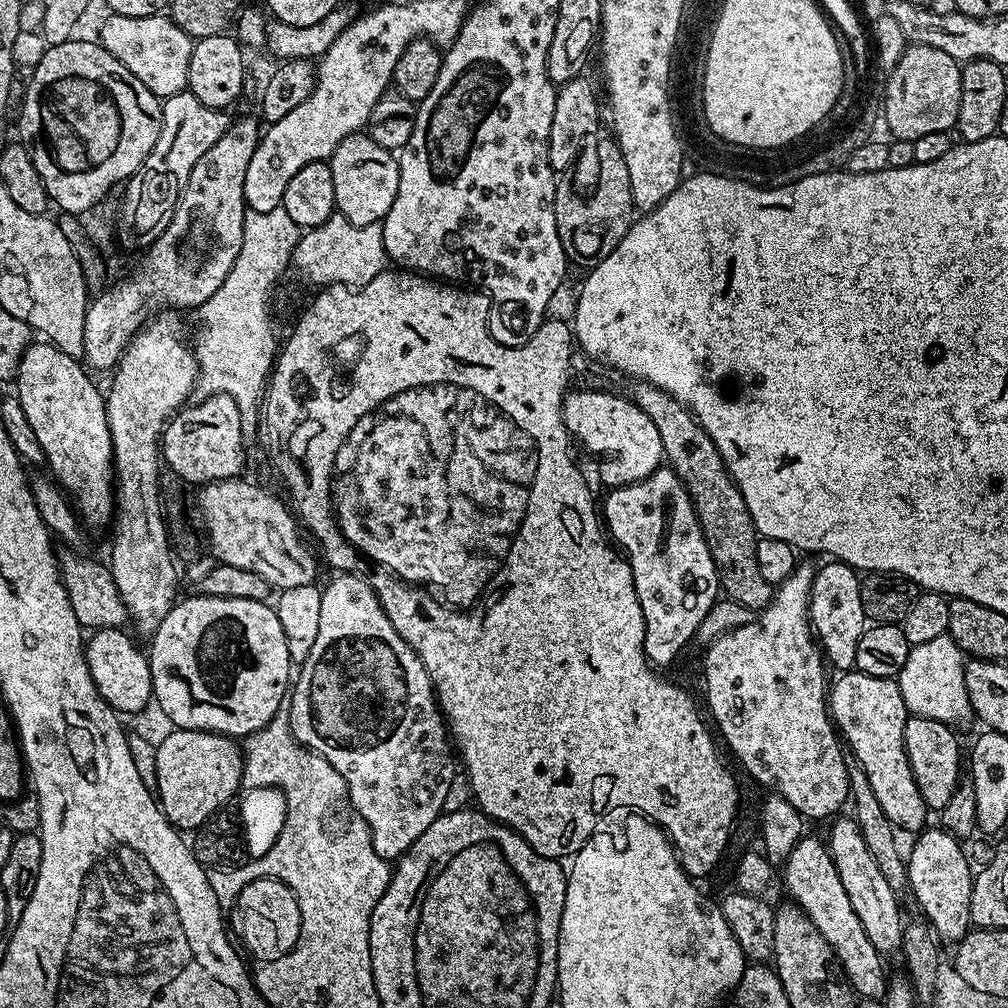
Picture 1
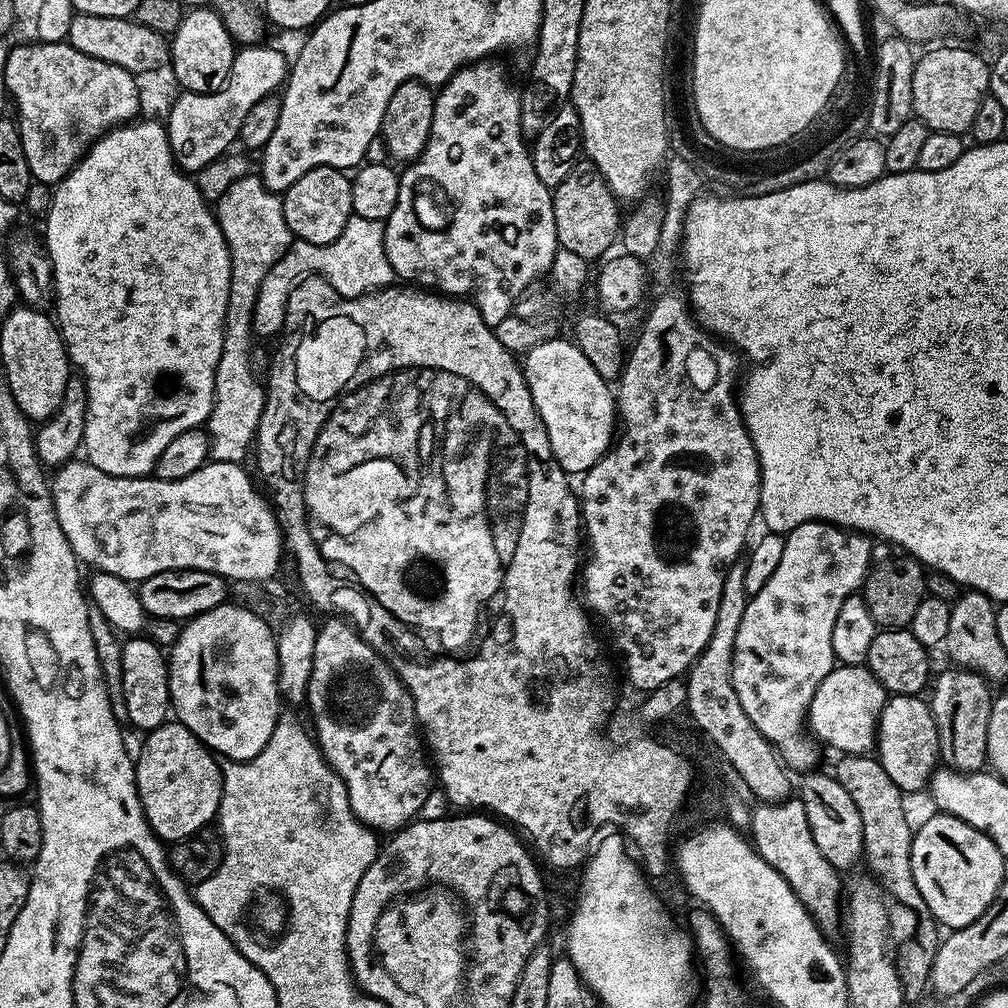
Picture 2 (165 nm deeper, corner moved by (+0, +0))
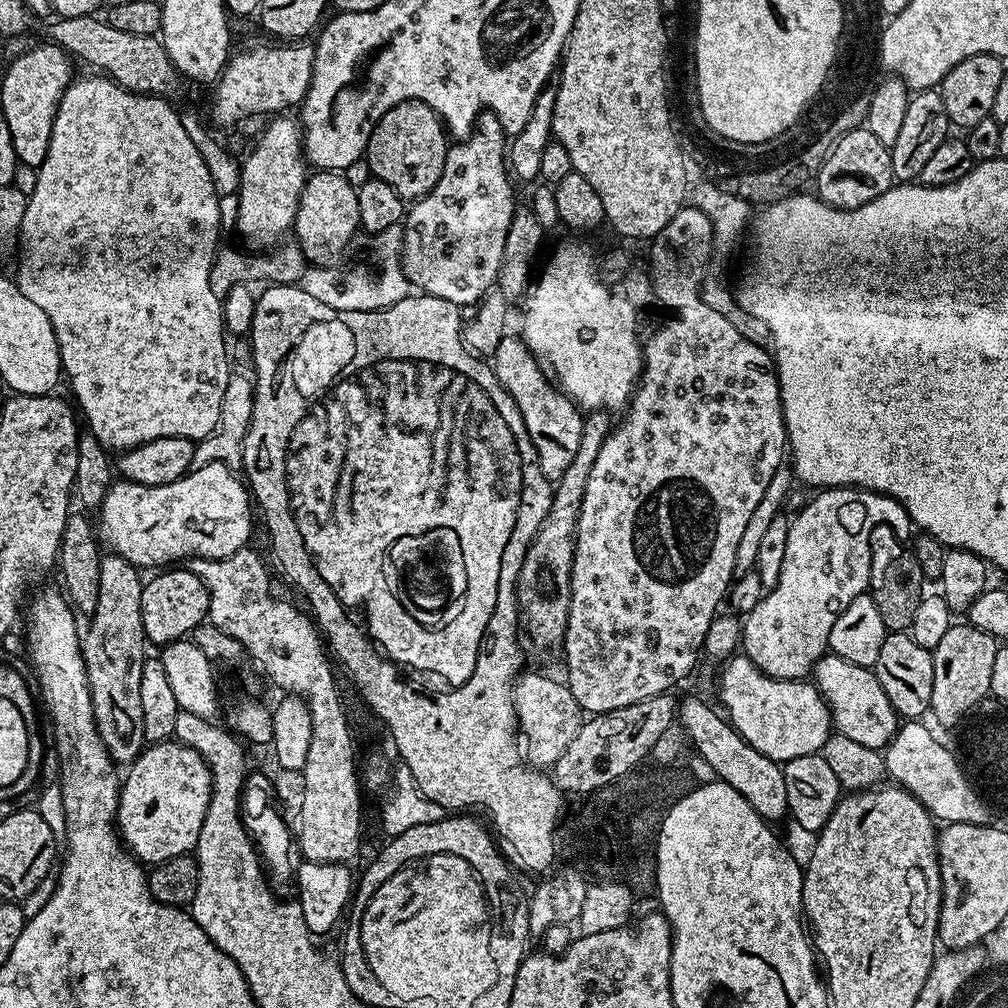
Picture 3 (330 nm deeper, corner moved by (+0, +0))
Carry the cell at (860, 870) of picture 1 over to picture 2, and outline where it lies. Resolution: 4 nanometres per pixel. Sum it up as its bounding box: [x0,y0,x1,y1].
[798,770,864,870]

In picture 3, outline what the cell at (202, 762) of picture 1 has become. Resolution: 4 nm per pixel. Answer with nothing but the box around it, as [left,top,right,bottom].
[116,739,212,866]

